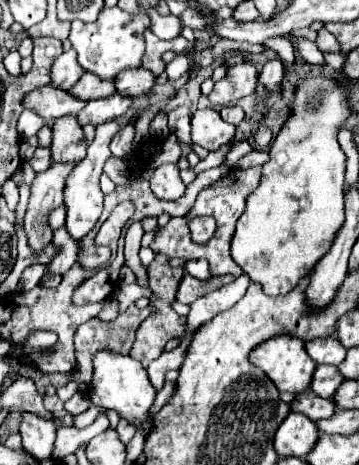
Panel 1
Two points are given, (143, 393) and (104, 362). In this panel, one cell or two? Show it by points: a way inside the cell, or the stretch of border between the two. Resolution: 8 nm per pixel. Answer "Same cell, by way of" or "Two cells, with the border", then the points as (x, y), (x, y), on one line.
Same cell, by way of (125, 393)

